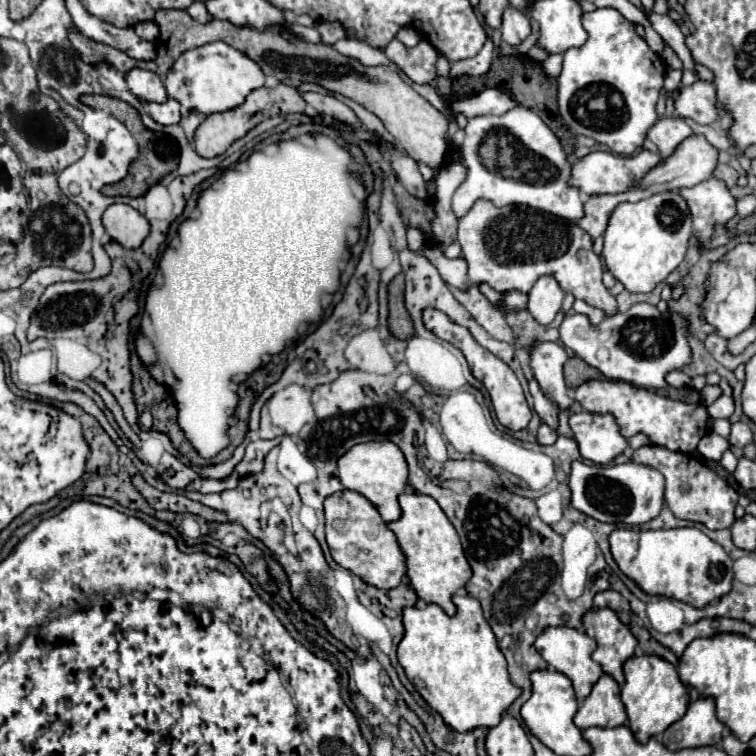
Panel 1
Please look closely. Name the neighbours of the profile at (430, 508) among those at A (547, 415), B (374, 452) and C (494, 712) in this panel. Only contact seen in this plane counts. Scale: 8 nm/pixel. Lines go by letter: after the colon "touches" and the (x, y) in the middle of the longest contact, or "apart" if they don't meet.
A: apart
B: touches (400, 506)
C: touches (453, 603)

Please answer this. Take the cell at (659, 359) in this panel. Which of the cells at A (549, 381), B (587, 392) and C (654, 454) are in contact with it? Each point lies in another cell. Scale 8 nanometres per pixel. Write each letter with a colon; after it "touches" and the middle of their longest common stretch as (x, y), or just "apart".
A: touches (564, 347)
B: touches (631, 384)
C: apart

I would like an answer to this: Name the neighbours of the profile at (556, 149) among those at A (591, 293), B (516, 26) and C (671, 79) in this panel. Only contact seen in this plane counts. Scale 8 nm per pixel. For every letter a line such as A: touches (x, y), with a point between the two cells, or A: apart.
A: touches (531, 207)
B: apart
C: apart

